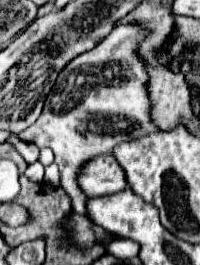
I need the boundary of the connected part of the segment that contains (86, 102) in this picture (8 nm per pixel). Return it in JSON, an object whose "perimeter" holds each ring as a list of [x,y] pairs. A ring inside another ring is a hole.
{"perimeter":[[[121,25],[113,29],[95,49],[77,55],[59,73],[39,119],[23,131],[23,141],[35,143],[37,147],[51,147],[55,153],[55,163],[61,171],[61,187],[71,197],[73,217],[65,221],[65,231],[71,237],[73,247],[87,249],[95,243],[109,243],[107,231],[93,227],[85,215],[87,197],[77,187],[77,169],[95,155],[111,153],[121,141],[133,141],[141,135],[155,131],[157,127],[149,119],[149,99],[147,99],[147,75],[141,61],[135,57],[135,45],[145,37],[145,31],[137,25]],[[97,235],[97,239],[95,239]]]}

